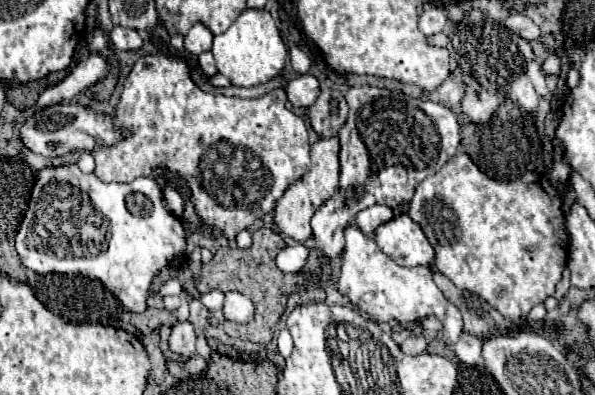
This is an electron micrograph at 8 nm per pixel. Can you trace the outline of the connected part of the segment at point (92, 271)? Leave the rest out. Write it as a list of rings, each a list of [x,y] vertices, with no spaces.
[[[66,164],[66,166],[58,166],[58,168],[44,168],[38,172],[38,180],[34,182],[34,192],[30,192],[30,204],[26,208],[26,216],[18,228],[16,234],[16,252],[22,260],[22,264],[28,270],[34,270],[36,274],[80,274],[86,278],[96,278],[100,280],[130,312],[144,312],[146,310],[146,298],[148,298],[148,290],[152,280],[158,276],[160,270],[164,270],[166,266],[174,264],[182,254],[186,254],[186,234],[184,228],[180,224],[180,220],[176,216],[172,216],[162,200],[162,190],[158,188],[156,180],[152,178],[138,178],[130,184],[118,184],[118,182],[100,182],[96,180],[94,174],[84,174],[80,172],[80,168],[76,164]]]

